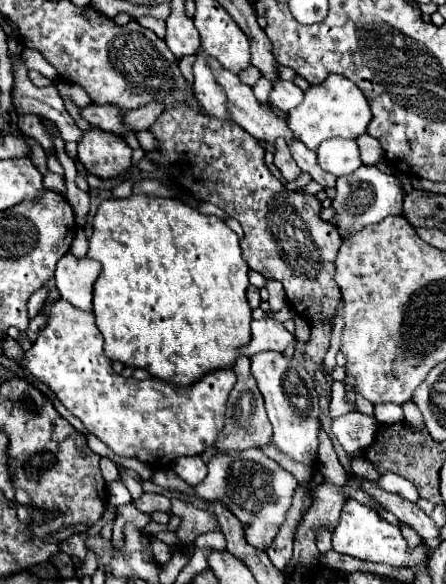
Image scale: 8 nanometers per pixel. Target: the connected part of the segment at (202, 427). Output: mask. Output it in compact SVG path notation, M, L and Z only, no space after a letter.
M59 297L57 301L45 303L43 309L41 309L41 313L47 315L47 325L41 329L41 333L39 333L37 341L33 343L33 347L25 353L23 365L25 365L37 379L45 381L45 383L49 385L49 389L57 395L57 399L67 407L67 411L71 411L75 417L79 417L79 419L83 421L83 425L85 425L93 435L97 435L113 453L117 453L117 455L121 455L121 457L135 457L135 459L139 459L139 461L141 461L141 459L147 459L147 461L143 461L143 463L151 465L151 467L161 467L161 465L169 465L175 457L181 457L181 455L201 455L207 447L211 447L211 445L215 443L217 435L219 435L221 429L223 429L227 397L229 397L229 393L231 393L231 389L233 389L233 385L235 385L235 373L233 373L231 369L219 369L219 371L207 373L201 381L197 381L197 383L193 383L191 387L185 387L185 389L181 389L181 387L175 389L175 385L169 385L167 381L159 381L159 379L153 379L153 377L151 377L151 379L145 379L145 381L137 381L137 379L133 379L133 377L125 379L125 377L117 375L117 373L111 369L111 359L105 357L105 353L103 353L103 335L101 335L101 331L97 329L95 317L93 317L91 311L75 309L71 303L67 303L67 301L63 301L63 299Z

